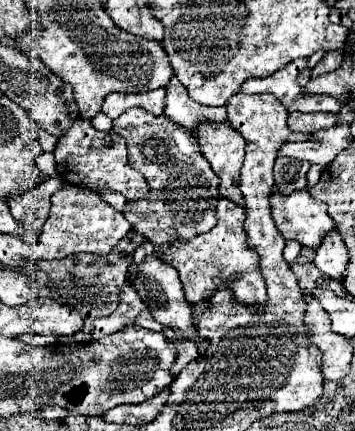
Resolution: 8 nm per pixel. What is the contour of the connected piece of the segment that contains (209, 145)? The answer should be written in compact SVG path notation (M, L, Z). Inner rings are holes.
M202 122L196 126L194 136L200 144L202 156L210 162L212 170L220 178L220 194L234 204L244 204L240 192L240 166L244 162L244 138L228 122L222 126L210 126Z

